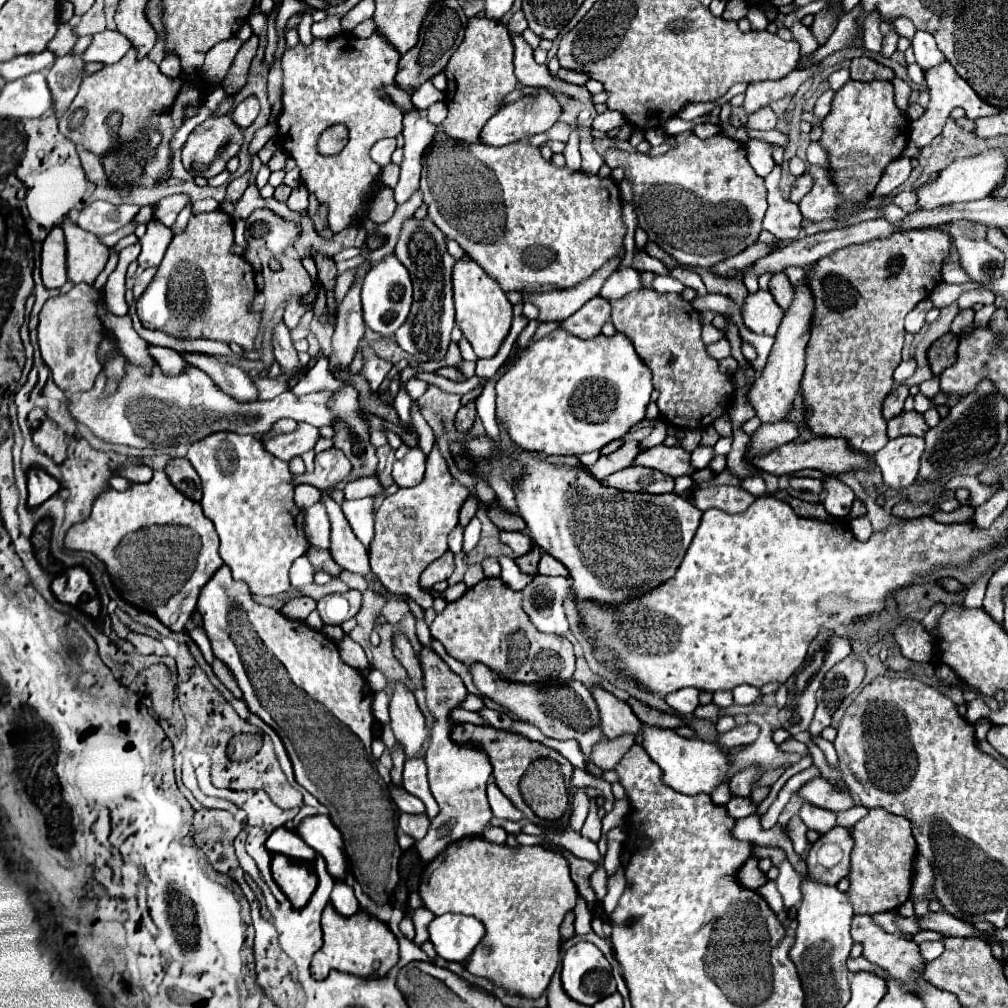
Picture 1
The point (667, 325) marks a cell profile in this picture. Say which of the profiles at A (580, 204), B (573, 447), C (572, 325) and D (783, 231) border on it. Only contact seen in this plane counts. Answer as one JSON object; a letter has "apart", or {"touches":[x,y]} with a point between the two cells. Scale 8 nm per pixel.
{"A":"apart","B":{"touches":[638,356]},"C":{"touches":[610,310]},"D":"apart"}

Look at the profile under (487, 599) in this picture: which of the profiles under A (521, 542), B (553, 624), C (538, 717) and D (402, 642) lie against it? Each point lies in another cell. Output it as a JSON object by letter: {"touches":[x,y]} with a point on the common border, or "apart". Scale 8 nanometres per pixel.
{"A":"apart","B":{"touches":[533,623]},"C":{"touches":[495,672]},"D":"apart"}

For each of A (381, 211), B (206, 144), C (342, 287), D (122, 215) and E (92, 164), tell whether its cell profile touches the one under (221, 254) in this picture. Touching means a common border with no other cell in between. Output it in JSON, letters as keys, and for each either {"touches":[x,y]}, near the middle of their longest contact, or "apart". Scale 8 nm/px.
{"A":"apart","B":"apart","C":"apart","D":"apart","E":"apart"}

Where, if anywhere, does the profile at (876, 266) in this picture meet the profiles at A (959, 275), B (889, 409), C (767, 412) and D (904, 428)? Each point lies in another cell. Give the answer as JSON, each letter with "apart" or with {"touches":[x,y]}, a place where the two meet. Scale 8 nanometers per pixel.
{"A":{"touches":[942,271]},"B":{"touches":[882,405]},"C":{"touches":[809,332]},"D":{"touches":[885,431]}}

